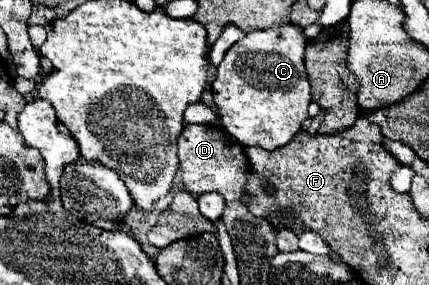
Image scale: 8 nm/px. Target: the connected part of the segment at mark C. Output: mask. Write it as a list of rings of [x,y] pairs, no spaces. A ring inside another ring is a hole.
[[[288,24],[250,32],[224,54],[216,80],[212,82],[212,94],[222,128],[242,146],[276,150],[300,132],[312,100],[304,68],[304,48],[306,38],[302,36],[302,28]]]

